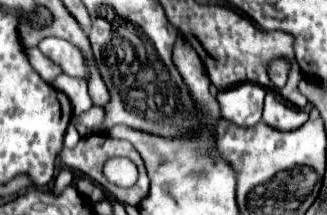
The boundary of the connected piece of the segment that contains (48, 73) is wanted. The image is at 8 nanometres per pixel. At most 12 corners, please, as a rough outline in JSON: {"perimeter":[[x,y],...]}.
{"perimeter":[[29,48],[27,56],[35,72],[47,82],[63,74],[39,48]]}

